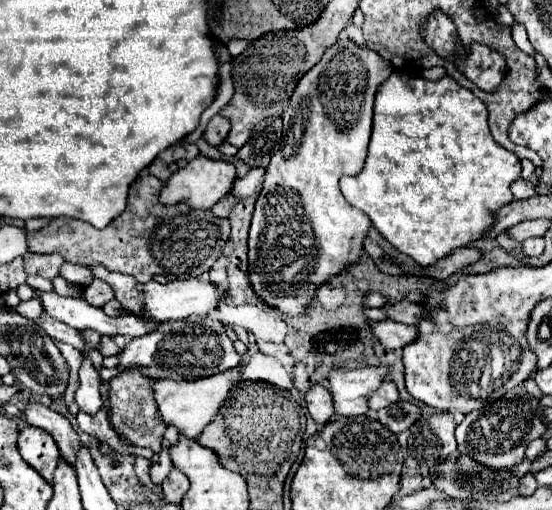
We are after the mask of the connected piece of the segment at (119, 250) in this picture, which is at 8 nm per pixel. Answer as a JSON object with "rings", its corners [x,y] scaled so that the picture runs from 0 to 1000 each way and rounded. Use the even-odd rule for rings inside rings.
{"rings":[[[263,341],[259,349],[248,349],[234,369],[223,420],[216,420],[216,427],[208,427],[187,451],[168,447],[150,431],[103,427],[71,455],[49,455],[53,494],[107,494],[121,514],[147,522],[183,518],[194,529],[237,537],[252,553],[270,553],[277,537],[332,549],[375,533],[404,498],[404,482],[418,451],[415,431],[389,427],[379,412],[350,412],[339,400],[295,404],[284,392],[292,365],[295,357],[281,345]]]}

